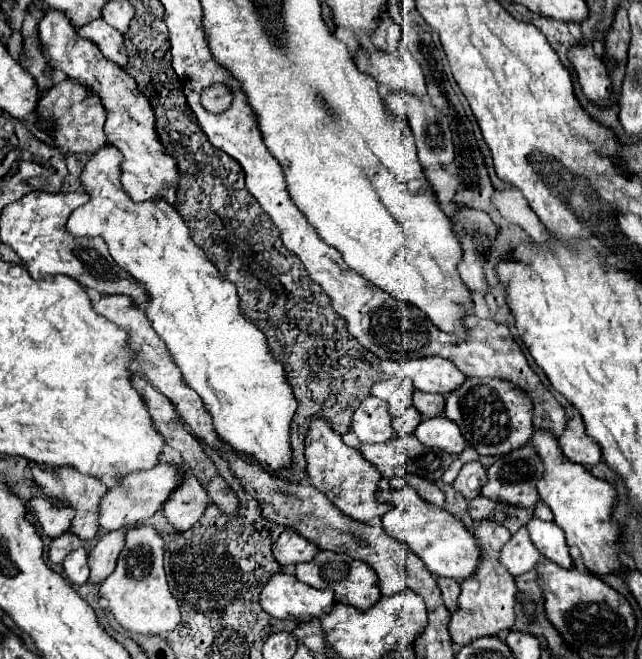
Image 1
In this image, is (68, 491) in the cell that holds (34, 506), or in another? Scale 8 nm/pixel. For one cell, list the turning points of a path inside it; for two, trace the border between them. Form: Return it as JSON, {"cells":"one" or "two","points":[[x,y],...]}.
{"cells":"two","points":[[46,496],[53,500],[58,500],[58,502],[63,502],[65,505],[67,505],[67,507],[75,508],[75,518],[72,520],[71,533]]}

